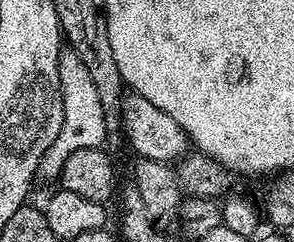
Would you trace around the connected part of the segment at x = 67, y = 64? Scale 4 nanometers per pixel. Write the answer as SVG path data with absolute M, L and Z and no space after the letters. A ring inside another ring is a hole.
M69 48L64 49L59 56L57 72L61 80L61 96L63 97L63 123L61 132L57 132L57 140L47 149L39 162L38 173L51 180L58 179L59 167L77 148L102 147L103 137L107 134L109 123L103 114L101 100L97 96L97 88L93 88L93 79L81 61L81 56Z

